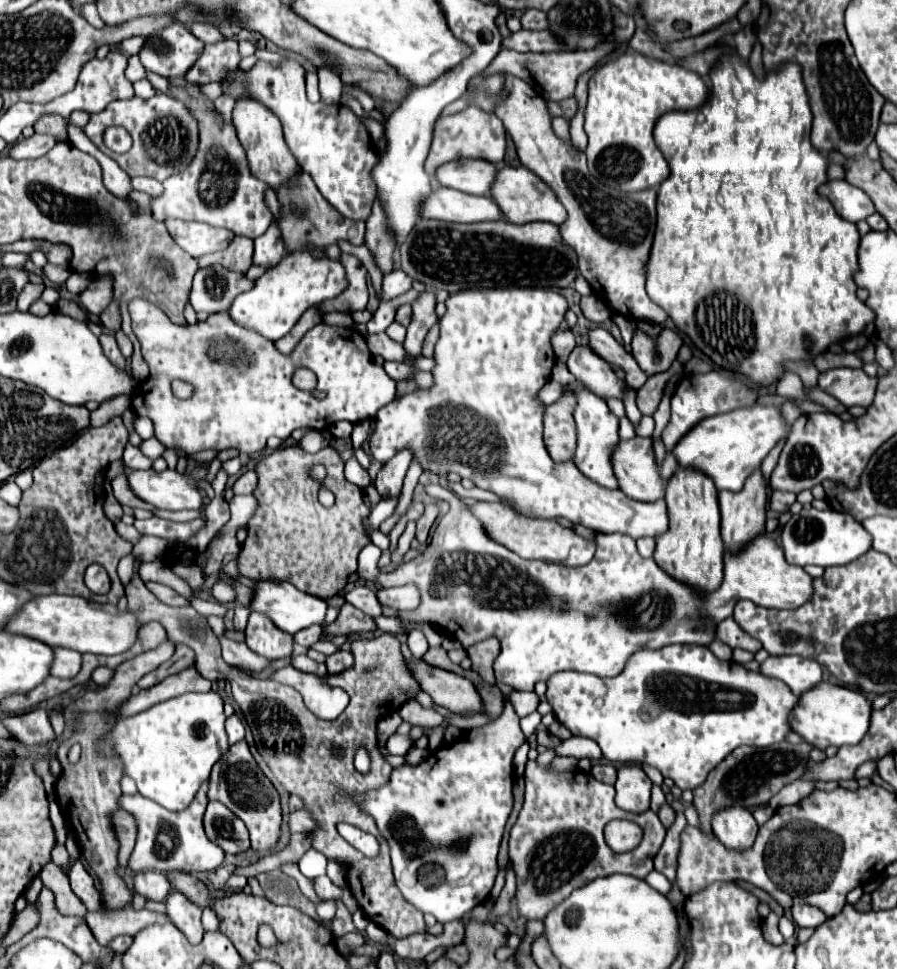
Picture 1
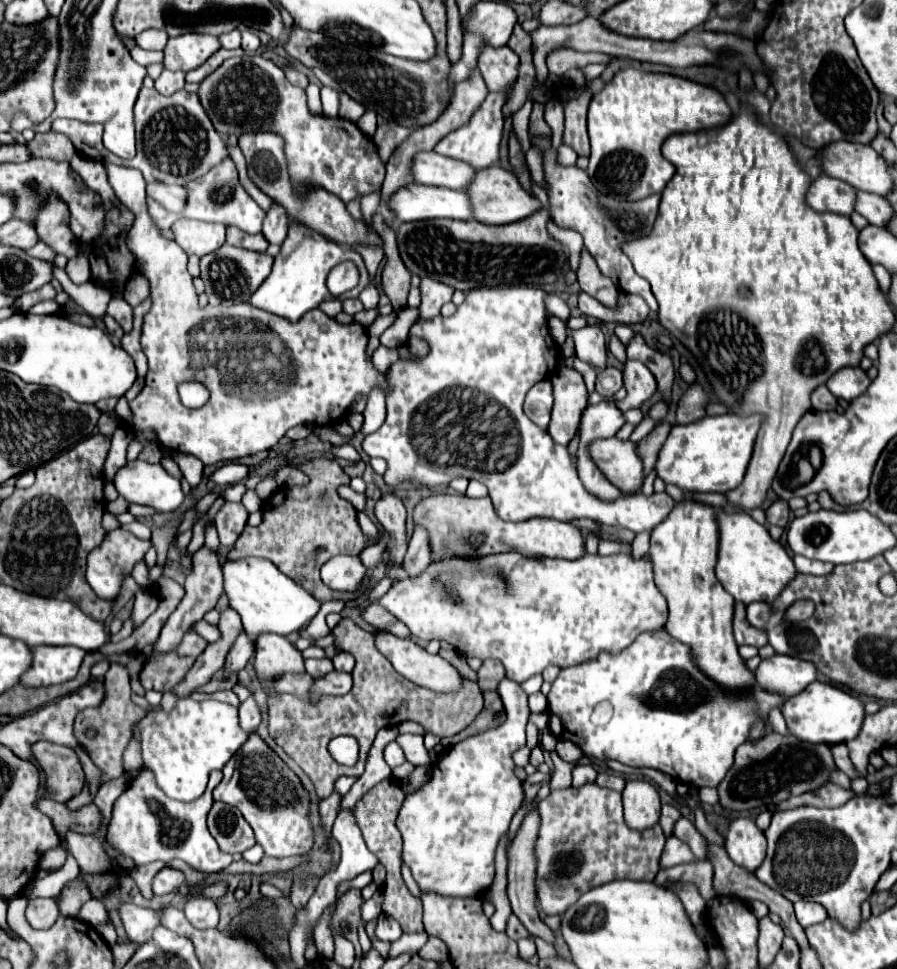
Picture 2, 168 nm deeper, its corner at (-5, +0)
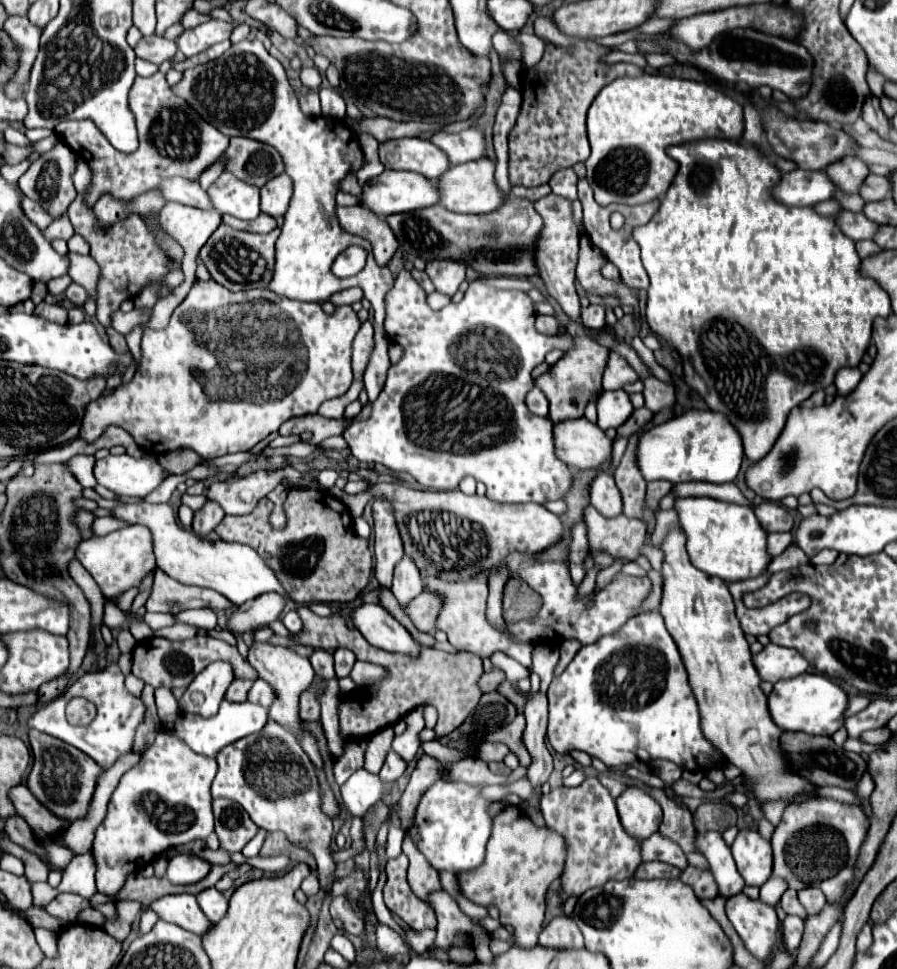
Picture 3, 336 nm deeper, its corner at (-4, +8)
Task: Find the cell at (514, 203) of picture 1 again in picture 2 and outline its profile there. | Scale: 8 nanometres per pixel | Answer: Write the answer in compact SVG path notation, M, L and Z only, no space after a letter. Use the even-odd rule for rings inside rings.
M492 165L488 169L478 169L474 173L474 179L466 187L466 195L472 203L472 219L486 223L486 225L506 225L506 223L524 219L524 217L532 215L534 211L542 209L540 201L520 187L514 173L502 169L500 165Z

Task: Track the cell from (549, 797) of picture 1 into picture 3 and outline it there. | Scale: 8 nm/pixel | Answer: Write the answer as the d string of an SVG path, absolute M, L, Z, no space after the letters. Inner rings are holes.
M587 777L579 787L555 787L541 797L541 811L547 829L565 839L565 867L561 873L559 891L567 897L581 897L591 887L601 887L611 879L631 879L635 869L643 863L643 839L627 835L623 829L615 799L597 777Z

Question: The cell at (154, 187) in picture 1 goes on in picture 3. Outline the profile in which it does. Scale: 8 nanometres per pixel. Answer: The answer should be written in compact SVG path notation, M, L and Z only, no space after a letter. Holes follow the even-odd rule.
M171 177L169 181L161 181L157 191L161 193L161 197L165 201L191 205L191 207L197 207L197 209L211 209L209 197L197 181L187 181L183 177Z

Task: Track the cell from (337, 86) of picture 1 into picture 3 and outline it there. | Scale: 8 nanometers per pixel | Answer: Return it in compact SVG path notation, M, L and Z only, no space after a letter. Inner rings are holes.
M321 87L319 97L321 97L321 113L325 117L337 117L337 119L345 117L345 101L333 87Z

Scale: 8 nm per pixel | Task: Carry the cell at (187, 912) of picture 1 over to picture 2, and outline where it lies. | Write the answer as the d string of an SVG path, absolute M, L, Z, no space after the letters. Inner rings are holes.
M200 897L200 899L190 899L186 903L186 909L184 909L188 921L196 927L196 929L212 929L218 925L218 907L212 899L206 899L206 897Z

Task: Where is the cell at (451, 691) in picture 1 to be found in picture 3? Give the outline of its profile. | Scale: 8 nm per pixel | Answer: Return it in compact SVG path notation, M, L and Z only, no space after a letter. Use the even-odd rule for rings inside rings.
M361 605L353 611L353 623L361 635L373 645L389 653L419 657L421 645L411 633L381 605Z

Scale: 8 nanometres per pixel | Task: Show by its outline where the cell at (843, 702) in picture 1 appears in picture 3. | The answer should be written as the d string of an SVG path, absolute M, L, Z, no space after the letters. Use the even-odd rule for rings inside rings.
M803 673L799 677L779 681L767 697L769 713L783 731L803 731L811 735L833 735L845 723L845 709L849 705L847 693L821 673Z

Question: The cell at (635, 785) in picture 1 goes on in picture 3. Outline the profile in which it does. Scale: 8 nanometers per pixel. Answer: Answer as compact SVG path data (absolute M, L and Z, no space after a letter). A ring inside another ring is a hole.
M631 785L615 801L621 823L629 835L647 839L659 829L663 813L659 803L645 789Z

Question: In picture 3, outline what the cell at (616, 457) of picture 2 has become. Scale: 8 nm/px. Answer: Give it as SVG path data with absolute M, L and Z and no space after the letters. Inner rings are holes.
M585 417L565 421L553 427L555 453L569 465L581 471L609 471L613 461L613 439L601 427L589 423Z

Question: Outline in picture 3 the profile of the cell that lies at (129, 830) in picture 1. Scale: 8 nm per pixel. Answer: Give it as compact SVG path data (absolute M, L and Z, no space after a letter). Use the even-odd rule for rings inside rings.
M17 785L9 791L9 797L17 809L17 813L29 823L29 827L35 831L35 835L43 841L49 841L55 833L65 831L69 827L67 821L61 817L55 817L47 807L39 805L35 795L27 789L27 785Z

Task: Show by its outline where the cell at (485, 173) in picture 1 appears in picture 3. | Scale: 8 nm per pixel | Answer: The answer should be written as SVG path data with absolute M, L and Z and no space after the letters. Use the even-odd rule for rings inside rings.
M403 137L379 145L379 157L385 169L415 171L427 179L439 181L439 177L451 167L449 157L439 151L429 139Z

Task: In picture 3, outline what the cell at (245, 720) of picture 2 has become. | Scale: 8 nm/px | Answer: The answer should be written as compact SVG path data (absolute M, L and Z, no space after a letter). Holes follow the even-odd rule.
M257 679L253 683L253 687L249 689L249 695L247 695L249 703L259 703L263 707L269 707L273 703L273 699L275 699L273 689L265 681L261 681L261 679Z

